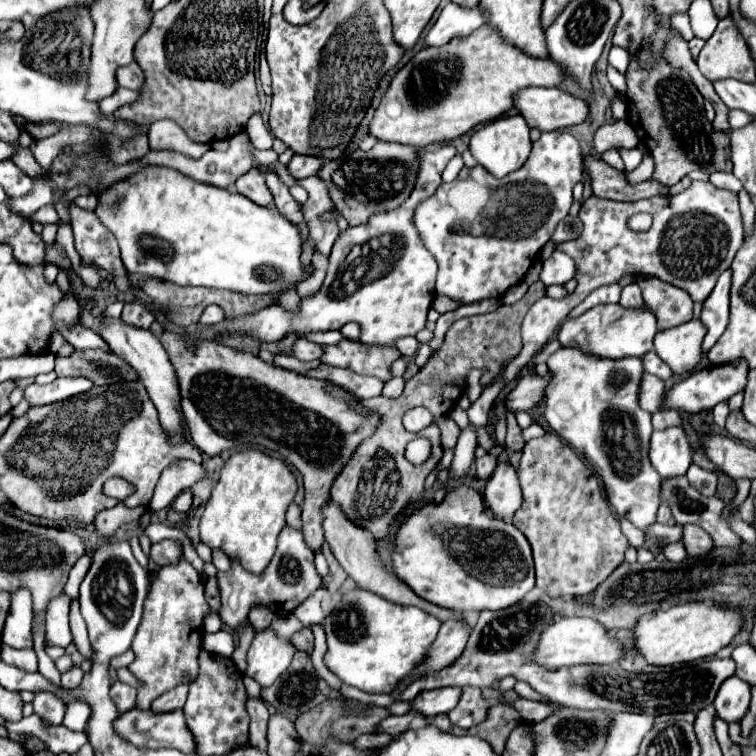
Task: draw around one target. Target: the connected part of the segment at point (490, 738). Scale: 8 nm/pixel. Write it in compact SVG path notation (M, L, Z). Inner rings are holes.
M497 704L497 706L489 708L489 716L487 716L485 722L481 722L479 726L475 726L471 730L465 730L465 732L477 734L477 736L485 736L485 740L493 746L493 750L501 754L503 748L505 748L505 740L507 740L509 732L519 722L521 722L521 716L513 706Z

